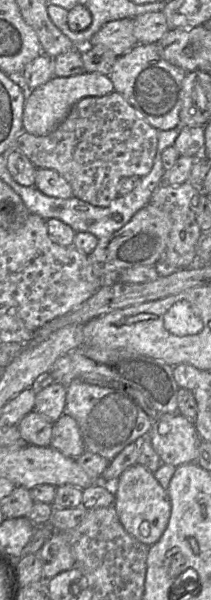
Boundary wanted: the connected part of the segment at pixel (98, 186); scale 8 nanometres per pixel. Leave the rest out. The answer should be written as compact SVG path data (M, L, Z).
M115 90L100 97L84 97L57 127L45 136L22 131L16 147L36 168L58 172L71 186L74 197L106 207L118 194L122 178L143 177L153 166L158 130L152 127Z

